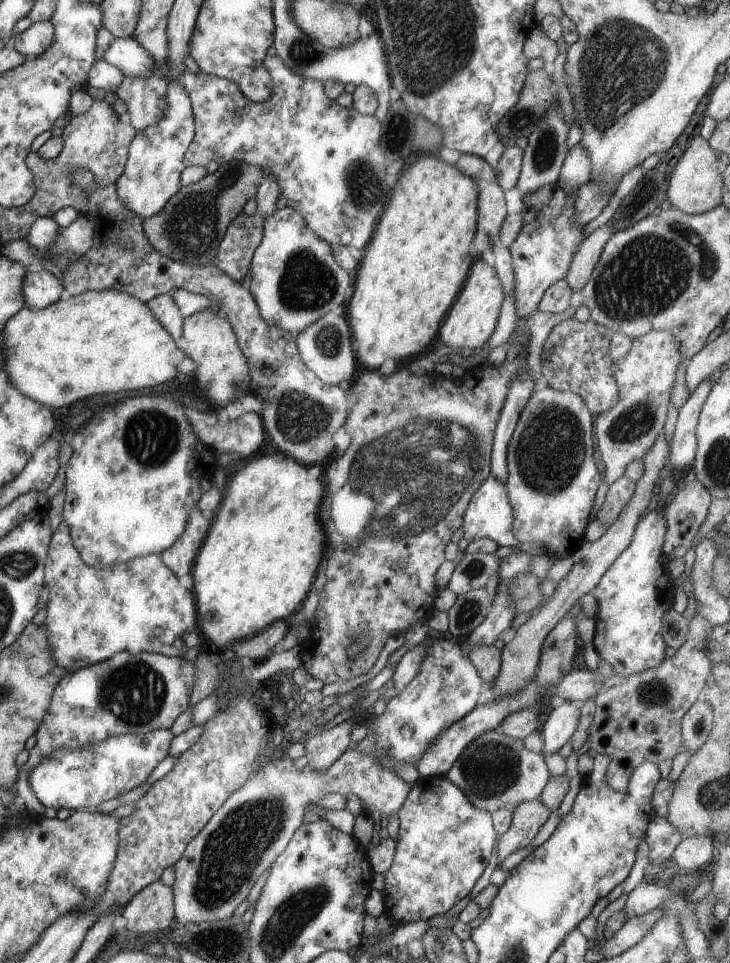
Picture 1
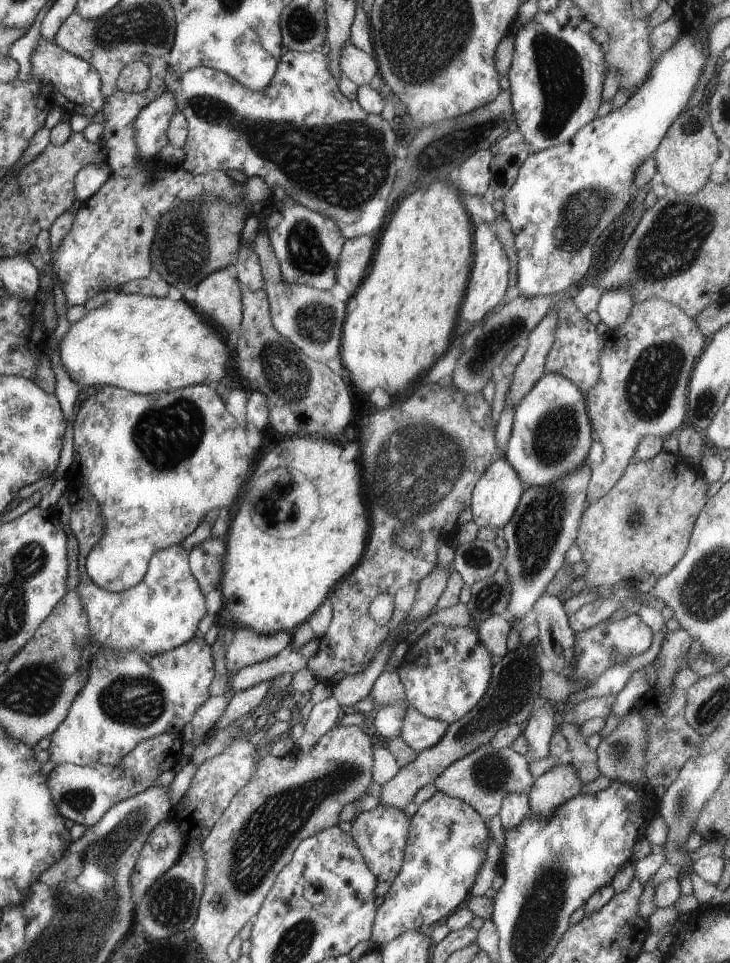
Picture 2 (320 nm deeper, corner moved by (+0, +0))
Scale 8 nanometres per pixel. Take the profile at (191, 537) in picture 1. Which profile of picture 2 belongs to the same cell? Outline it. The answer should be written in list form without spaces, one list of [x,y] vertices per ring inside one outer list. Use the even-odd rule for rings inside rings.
[[[210,537],[189,551],[191,573],[205,597],[212,590],[218,590],[221,583],[225,545],[223,538]]]

